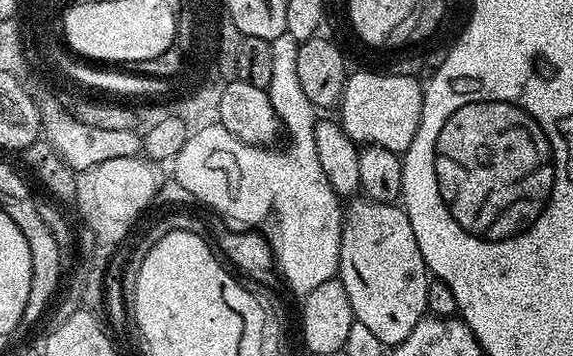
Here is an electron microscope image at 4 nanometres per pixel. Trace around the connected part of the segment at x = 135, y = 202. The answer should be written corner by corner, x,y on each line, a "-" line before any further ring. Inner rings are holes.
145,155
112,158
97,166
81,169
76,176
75,205
78,210
80,234
78,250
84,264
84,284
81,283
81,305
94,315
105,311
106,270
110,258
125,240
138,215
154,200
162,188
162,172
155,161

